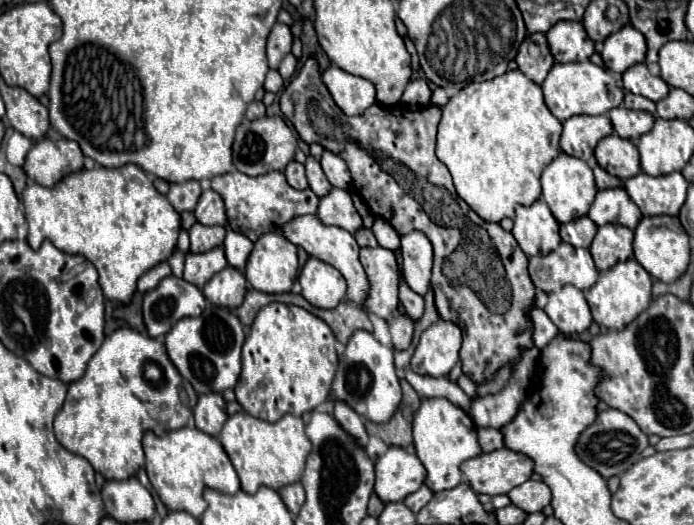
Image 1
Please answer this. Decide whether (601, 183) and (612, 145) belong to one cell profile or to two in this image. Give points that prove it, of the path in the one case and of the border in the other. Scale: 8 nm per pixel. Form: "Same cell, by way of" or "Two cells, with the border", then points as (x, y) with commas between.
Two cells, with the border (595, 163), (600, 165), (602, 169), (605, 169), (608, 173), (610, 173), (610, 175), (615, 175), (616, 177), (623, 179), (624, 181)

